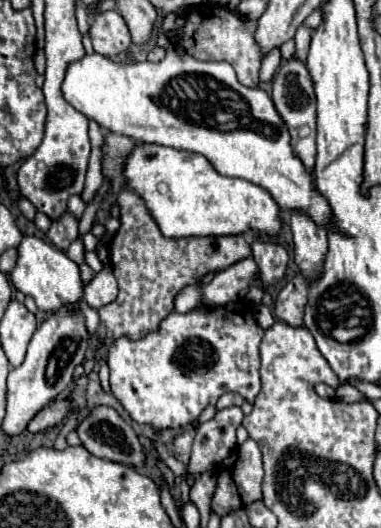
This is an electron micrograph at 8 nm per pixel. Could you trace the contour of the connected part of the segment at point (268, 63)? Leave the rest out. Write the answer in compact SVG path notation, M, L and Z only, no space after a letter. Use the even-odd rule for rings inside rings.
M273 49L273 51L263 59L263 63L261 63L261 73L259 73L261 83L271 81L271 77L273 77L273 73L277 71L279 63L281 63L281 55L279 55L277 49Z

